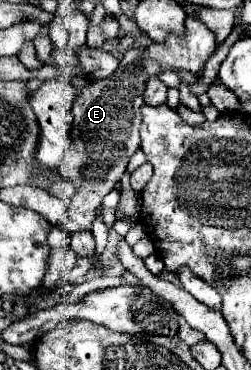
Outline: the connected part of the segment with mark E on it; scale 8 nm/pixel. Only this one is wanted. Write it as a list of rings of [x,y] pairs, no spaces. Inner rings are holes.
[[[188,16],[186,36],[170,36],[164,44],[150,44],[146,48],[130,48],[120,58],[118,70],[102,80],[88,80],[86,88],[78,94],[74,102],[74,126],[72,126],[72,150],[80,154],[82,160],[82,178],[74,182],[76,194],[88,198],[88,212],[84,218],[68,218],[68,222],[78,224],[82,230],[92,230],[96,220],[96,208],[102,204],[104,196],[116,188],[122,180],[128,160],[140,146],[140,108],[144,104],[142,94],[146,80],[156,78],[162,72],[192,72],[202,76],[206,62],[216,52],[216,36],[200,20]]]

